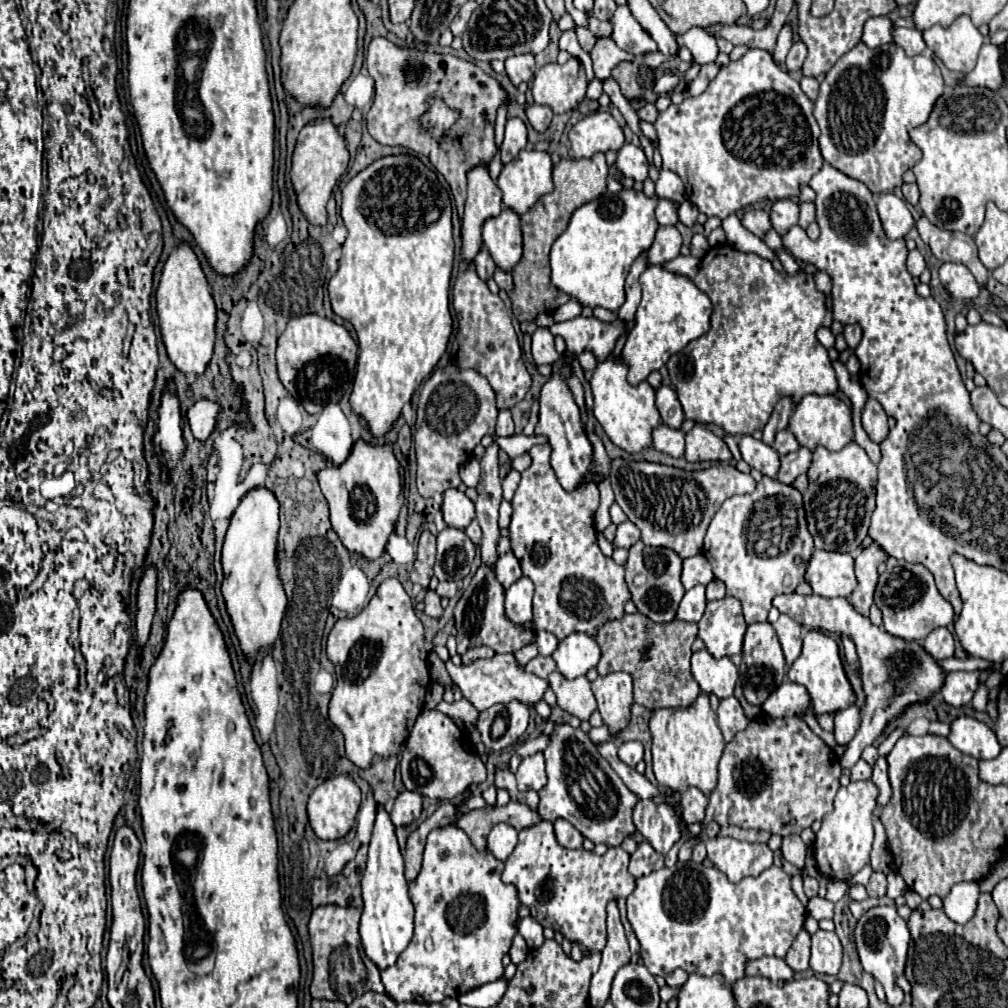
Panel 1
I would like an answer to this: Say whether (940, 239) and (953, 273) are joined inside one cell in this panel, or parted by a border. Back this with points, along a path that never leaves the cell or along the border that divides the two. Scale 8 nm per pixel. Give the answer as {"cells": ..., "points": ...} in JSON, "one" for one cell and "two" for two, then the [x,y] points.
{"cells":"two","points":[[942,263],[964,264],[972,272],[981,289]]}

